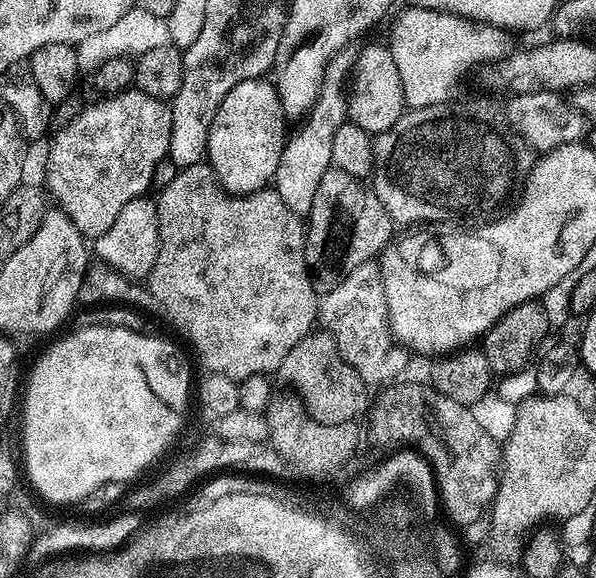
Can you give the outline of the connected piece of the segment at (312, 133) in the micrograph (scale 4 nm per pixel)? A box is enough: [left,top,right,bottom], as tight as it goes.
[273,86,348,218]

